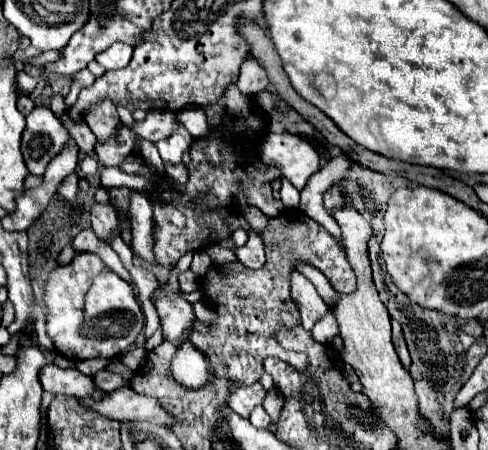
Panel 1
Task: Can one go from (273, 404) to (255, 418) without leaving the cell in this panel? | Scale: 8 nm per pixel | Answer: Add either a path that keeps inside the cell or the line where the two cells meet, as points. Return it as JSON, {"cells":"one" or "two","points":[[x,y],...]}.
{"cells":"two","points":[[263,406],[263,408],[266,410],[266,413],[268,413],[271,419],[268,428]]}

